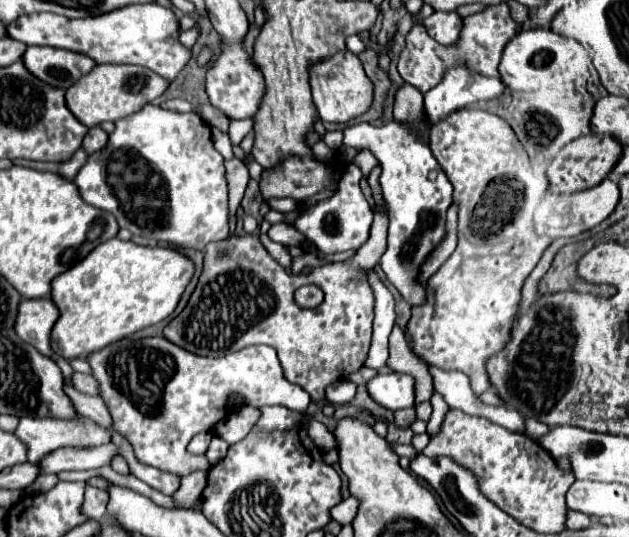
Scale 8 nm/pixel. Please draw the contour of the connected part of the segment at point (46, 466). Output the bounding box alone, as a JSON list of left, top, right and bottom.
[37,443,119,473]

